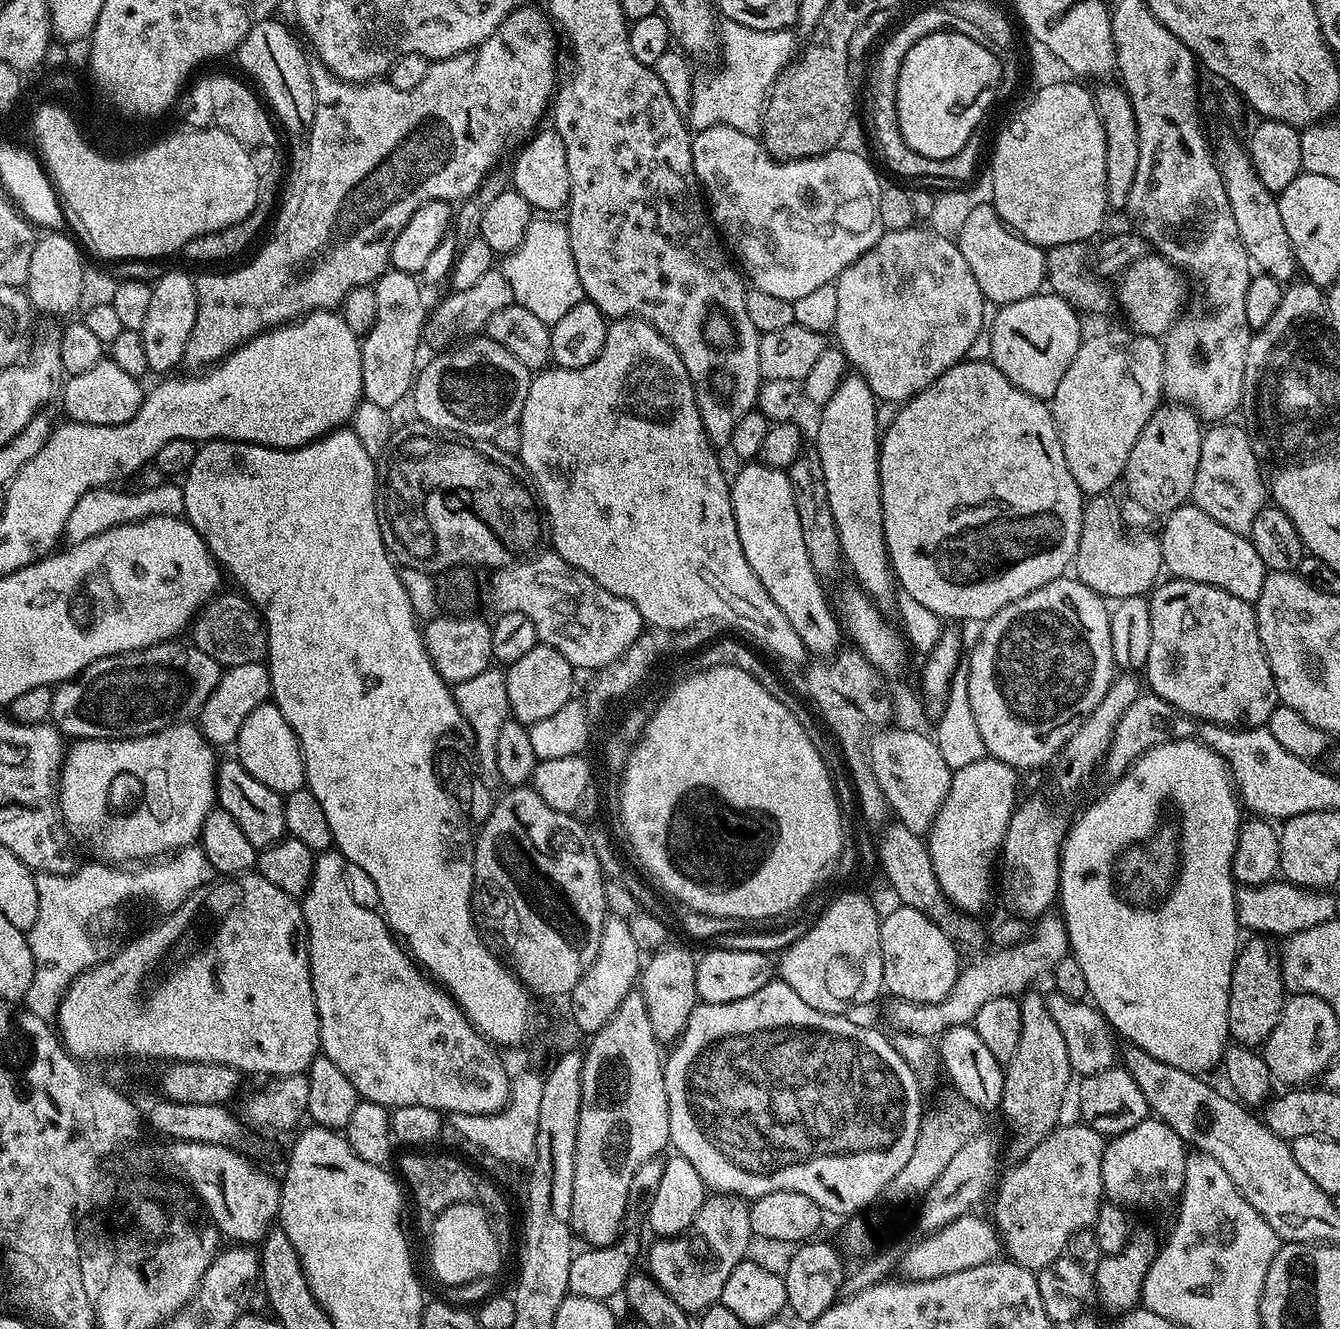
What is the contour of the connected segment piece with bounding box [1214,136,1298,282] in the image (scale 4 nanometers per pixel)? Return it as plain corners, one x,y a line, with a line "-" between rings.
1224,136
1220,141
1218,139
1215,141
1214,151
1216,165
1220,168
1222,182
1226,186
1226,198
1230,198
1230,210
1234,210
1234,222
1238,225
1238,234
1242,238
1244,248
1248,251
1249,261
1254,262
1255,267
1265,276
1281,282
1291,281
1295,277
1292,275
1297,275
1298,272
1294,248
1291,246
1290,237
1286,234
1285,227
1282,226
1277,197
1262,184
1258,174
1255,173
1252,157
1249,156
1249,149
1243,143
1240,145
1234,137

